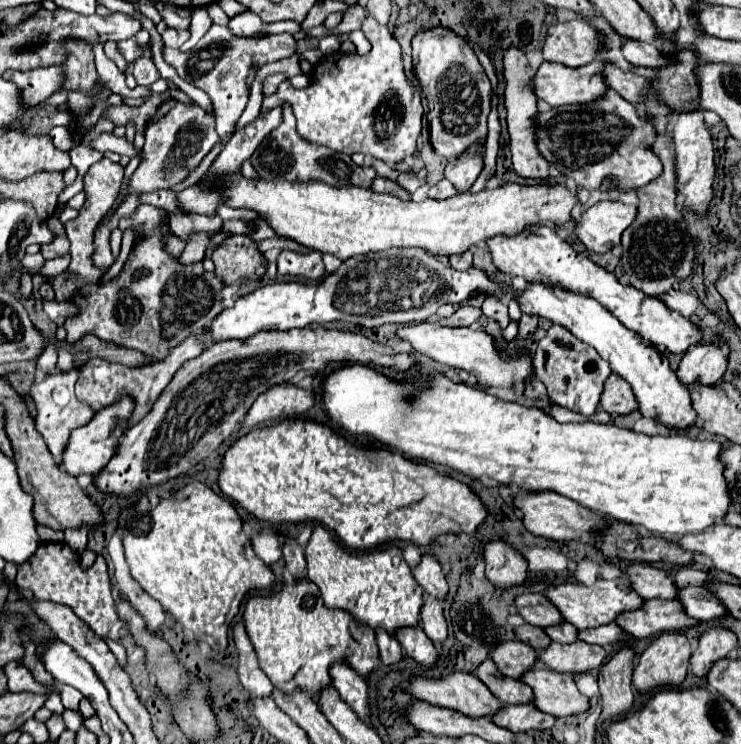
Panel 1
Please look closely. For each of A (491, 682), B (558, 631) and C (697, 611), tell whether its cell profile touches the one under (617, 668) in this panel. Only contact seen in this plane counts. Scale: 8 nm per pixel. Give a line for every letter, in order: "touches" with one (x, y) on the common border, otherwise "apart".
A: apart
B: apart
C: apart

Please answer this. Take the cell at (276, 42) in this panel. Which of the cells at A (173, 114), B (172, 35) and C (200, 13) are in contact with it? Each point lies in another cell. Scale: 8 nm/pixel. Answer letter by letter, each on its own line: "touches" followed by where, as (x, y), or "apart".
A: touches (215, 125)
B: touches (171, 48)
C: touches (197, 41)

